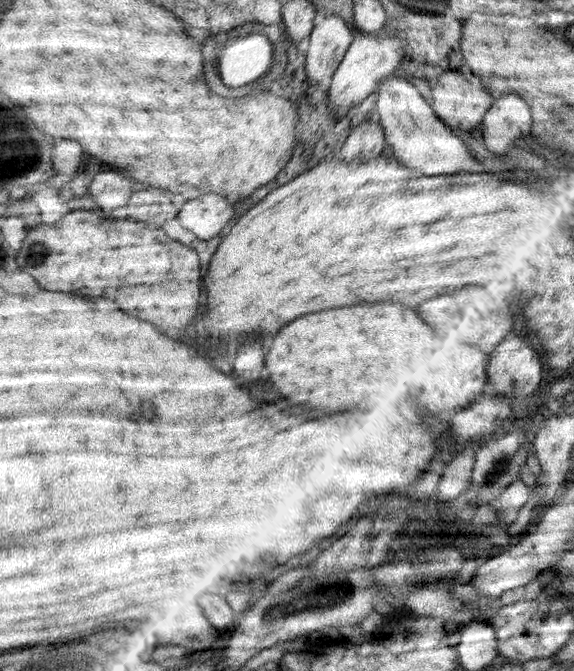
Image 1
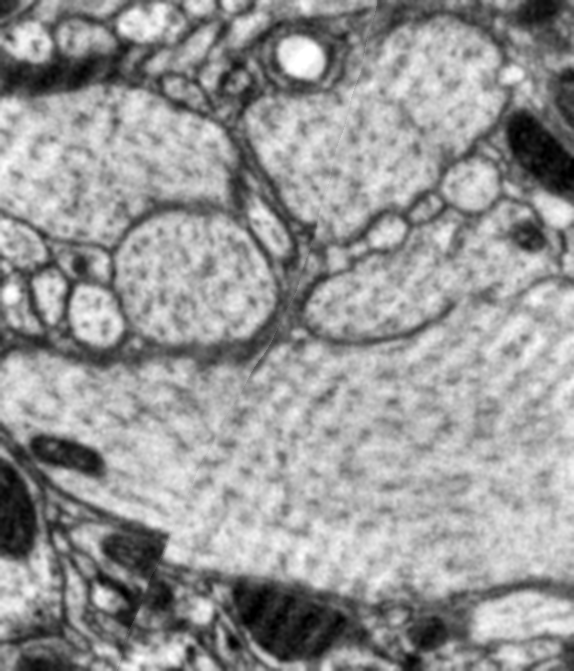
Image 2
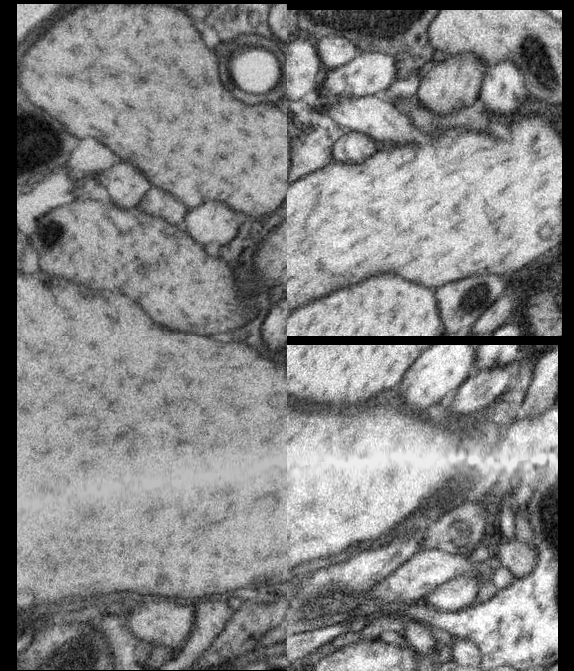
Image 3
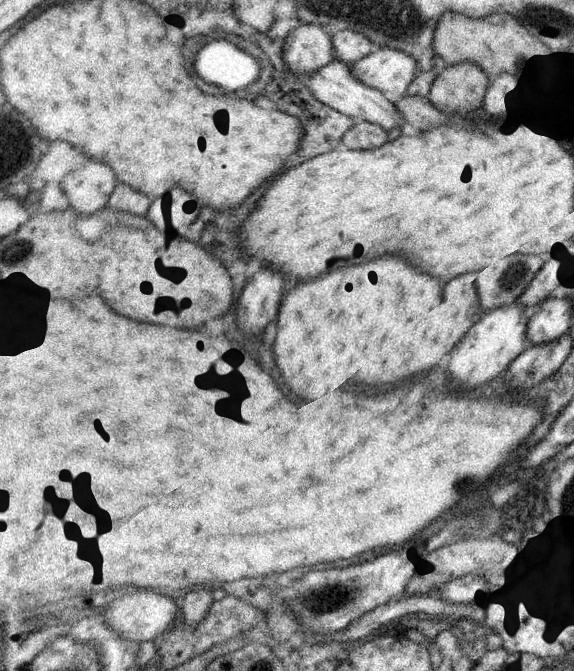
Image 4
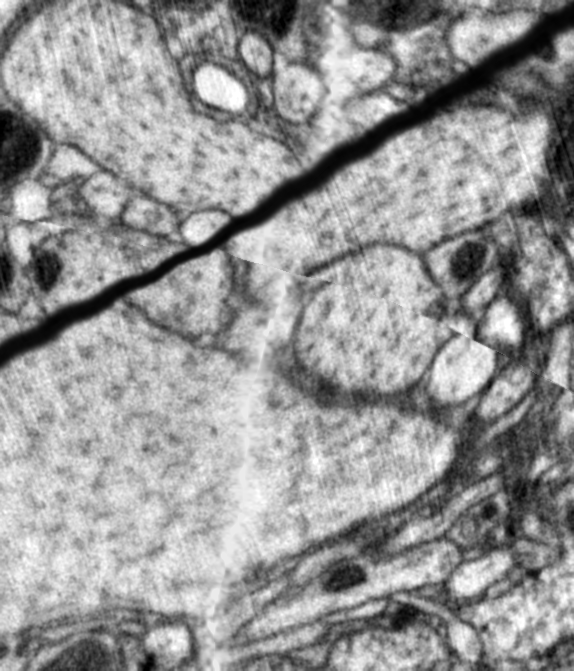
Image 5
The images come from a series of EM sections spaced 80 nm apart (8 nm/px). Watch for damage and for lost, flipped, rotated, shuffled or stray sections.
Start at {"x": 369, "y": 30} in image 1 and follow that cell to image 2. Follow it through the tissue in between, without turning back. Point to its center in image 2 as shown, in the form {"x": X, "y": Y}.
{"x": 198, "y": 0}

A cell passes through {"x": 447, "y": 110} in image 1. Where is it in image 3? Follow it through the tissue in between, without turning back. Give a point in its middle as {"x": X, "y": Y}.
{"x": 456, "y": 83}

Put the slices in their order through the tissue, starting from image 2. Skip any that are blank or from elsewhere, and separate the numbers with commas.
2, 4, 3, 5, 1

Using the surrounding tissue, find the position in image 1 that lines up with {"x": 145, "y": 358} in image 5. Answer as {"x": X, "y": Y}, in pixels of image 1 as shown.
{"x": 140, "y": 352}

